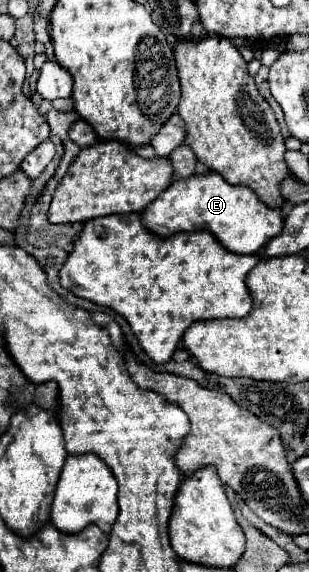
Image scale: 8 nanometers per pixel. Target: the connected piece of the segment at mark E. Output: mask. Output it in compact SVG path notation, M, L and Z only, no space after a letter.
M209 171L209 173L195 173L187 179L175 179L141 215L141 219L145 221L145 227L153 227L155 235L161 237L169 237L171 233L179 233L179 231L197 231L197 229L207 229L211 231L219 243L223 247L227 247L233 253L259 253L259 249L263 249L273 237L281 235L283 225L285 225L285 217L281 213L279 207L267 207L249 187L243 185L231 185L227 183L219 173Z

